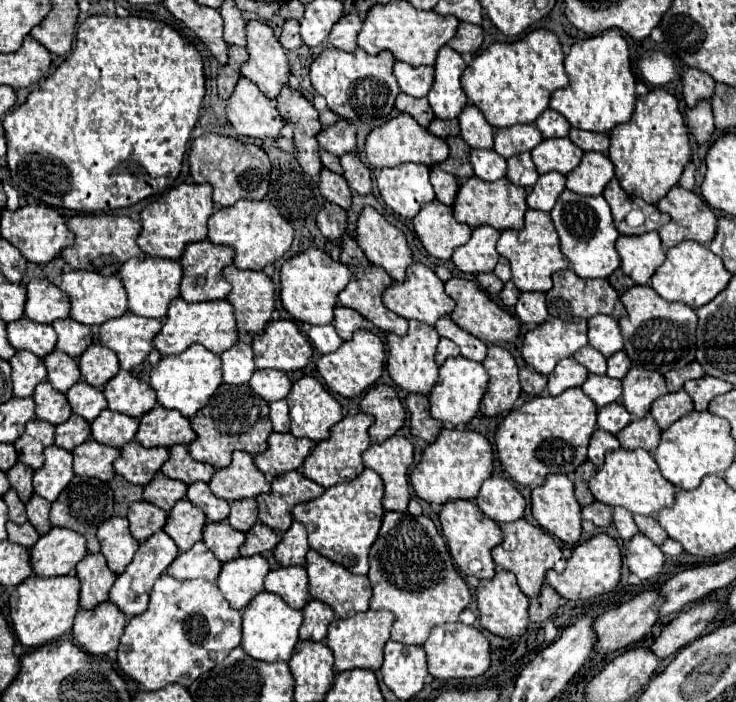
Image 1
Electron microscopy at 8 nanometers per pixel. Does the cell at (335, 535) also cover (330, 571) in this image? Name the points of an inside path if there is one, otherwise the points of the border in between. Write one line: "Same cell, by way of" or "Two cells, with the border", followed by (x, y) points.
Two cells, with the border (311, 549), (333, 560), (336, 564), (341, 564), (346, 570), (354, 574), (368, 575)

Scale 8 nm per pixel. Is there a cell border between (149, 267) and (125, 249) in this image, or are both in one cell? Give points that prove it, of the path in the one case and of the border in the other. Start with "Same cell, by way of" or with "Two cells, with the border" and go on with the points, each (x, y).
Two cells, with the border (116, 276), (117, 273), (120, 271), (120, 268), (122, 268), (122, 266), (128, 260), (131, 260), (132, 258), (144, 259), (147, 258), (147, 256)

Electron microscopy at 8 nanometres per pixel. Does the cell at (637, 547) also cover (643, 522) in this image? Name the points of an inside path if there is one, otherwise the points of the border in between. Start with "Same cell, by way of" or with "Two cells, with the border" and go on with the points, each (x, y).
Two cells, with the border (640, 533), (644, 534), (644, 536), (647, 536), (650, 540), (652, 540), (654, 544), (657, 544), (660, 547)

